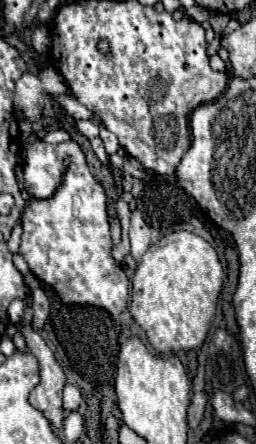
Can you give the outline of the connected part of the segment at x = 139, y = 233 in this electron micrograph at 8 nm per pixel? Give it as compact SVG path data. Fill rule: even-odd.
M133 209L131 211L129 239L131 239L131 255L139 263L139 259L145 255L147 247L151 245L151 227L145 223L143 213L139 209Z

